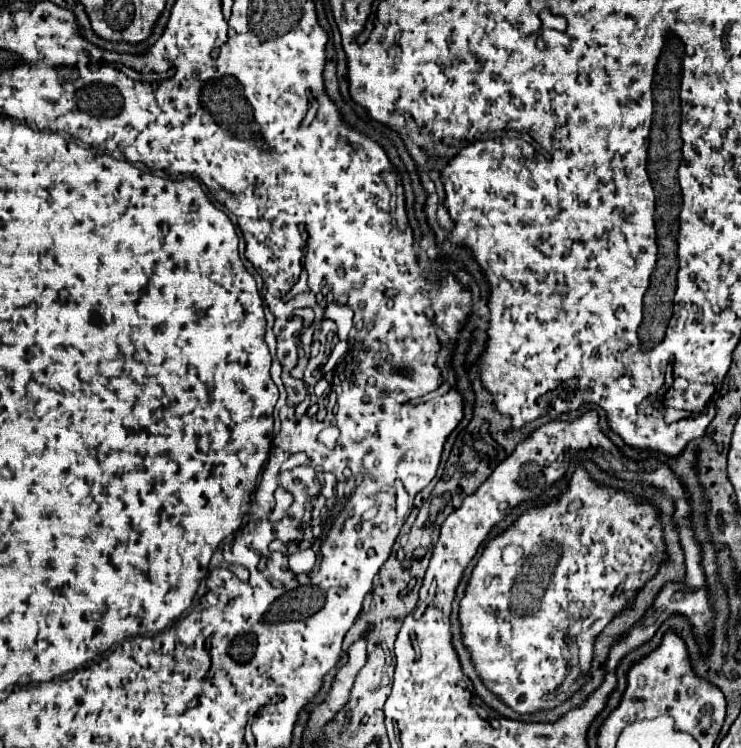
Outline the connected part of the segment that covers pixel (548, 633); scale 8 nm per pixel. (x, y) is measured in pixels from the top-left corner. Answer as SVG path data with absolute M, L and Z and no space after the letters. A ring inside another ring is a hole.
M576 469L568 489L556 503L526 511L508 531L486 545L472 571L466 595L460 601L460 621L464 645L470 649L476 671L486 687L520 715L552 709L554 701L546 695L554 693L564 683L564 651L576 653L578 665L586 673L592 661L596 635L620 609L632 603L634 593L654 577L658 563L664 557L666 553L656 521L656 509L632 495L600 487L588 473ZM510 543L520 545L524 551L514 565L502 561L502 549Z

